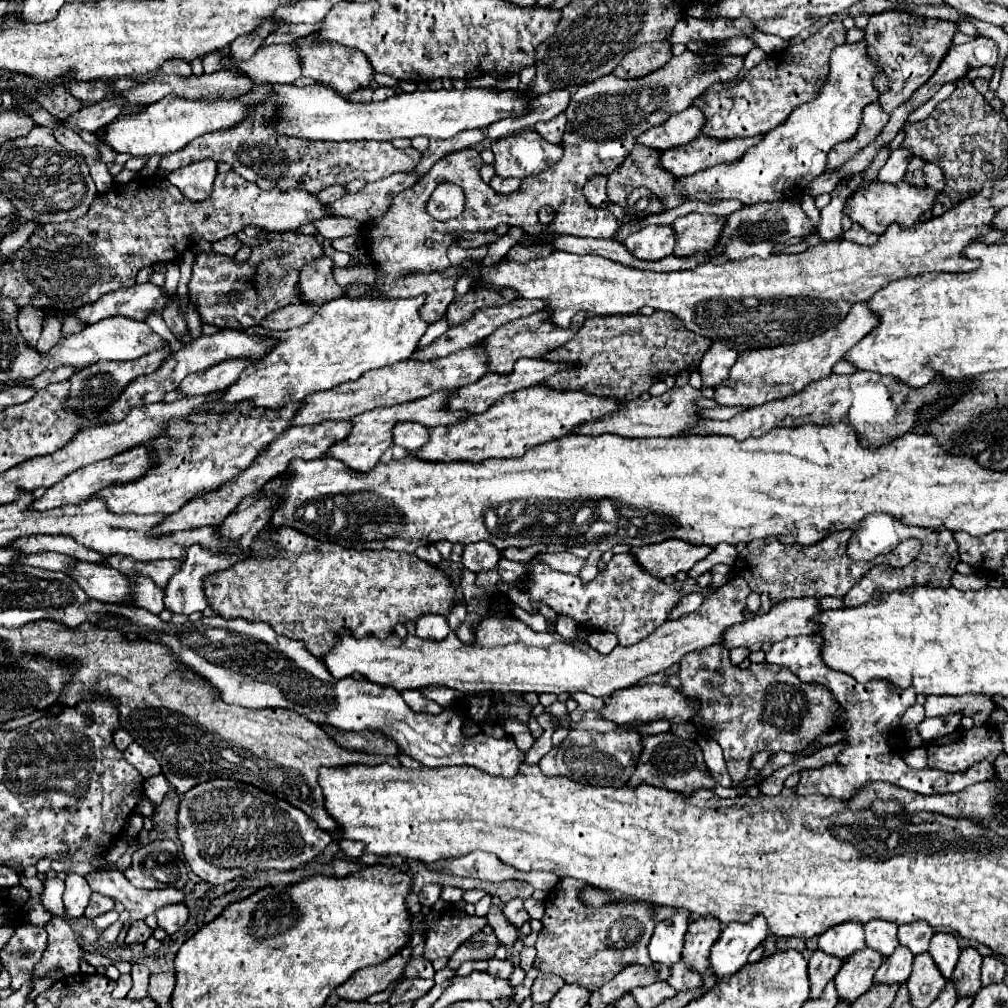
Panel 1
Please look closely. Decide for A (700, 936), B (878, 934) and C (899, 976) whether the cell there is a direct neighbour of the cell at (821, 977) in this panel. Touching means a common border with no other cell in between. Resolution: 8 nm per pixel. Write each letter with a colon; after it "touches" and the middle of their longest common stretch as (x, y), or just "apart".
A: apart
B: apart
C: apart

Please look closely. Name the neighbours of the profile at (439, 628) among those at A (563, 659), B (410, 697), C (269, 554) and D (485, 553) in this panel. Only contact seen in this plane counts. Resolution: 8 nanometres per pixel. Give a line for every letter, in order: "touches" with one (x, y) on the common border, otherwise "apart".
A: touches (432, 640)
B: apart
C: touches (433, 614)
D: apart

